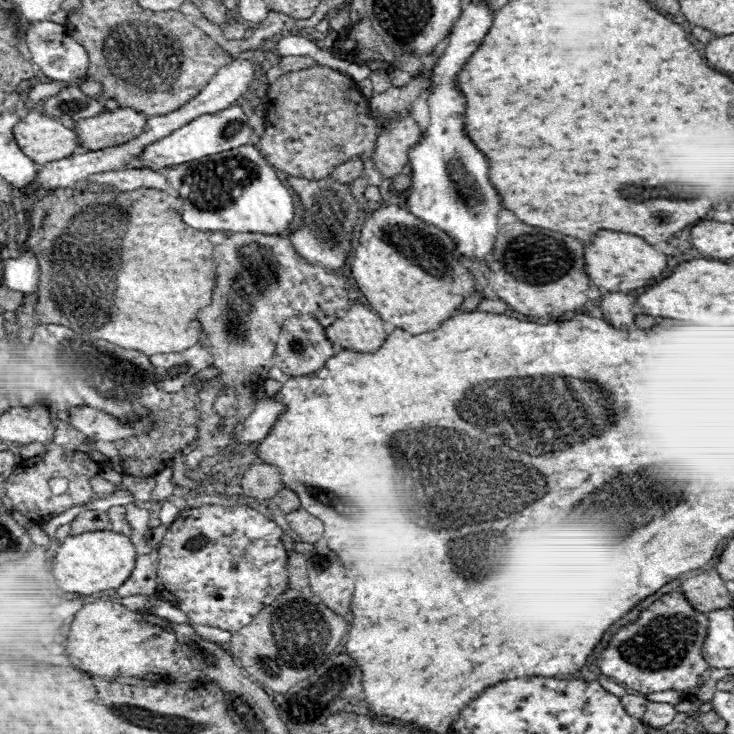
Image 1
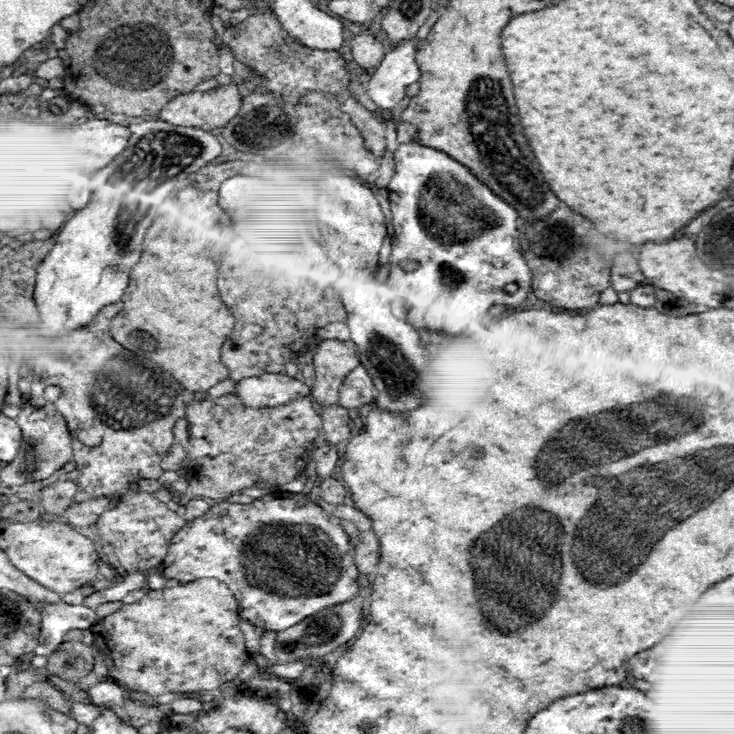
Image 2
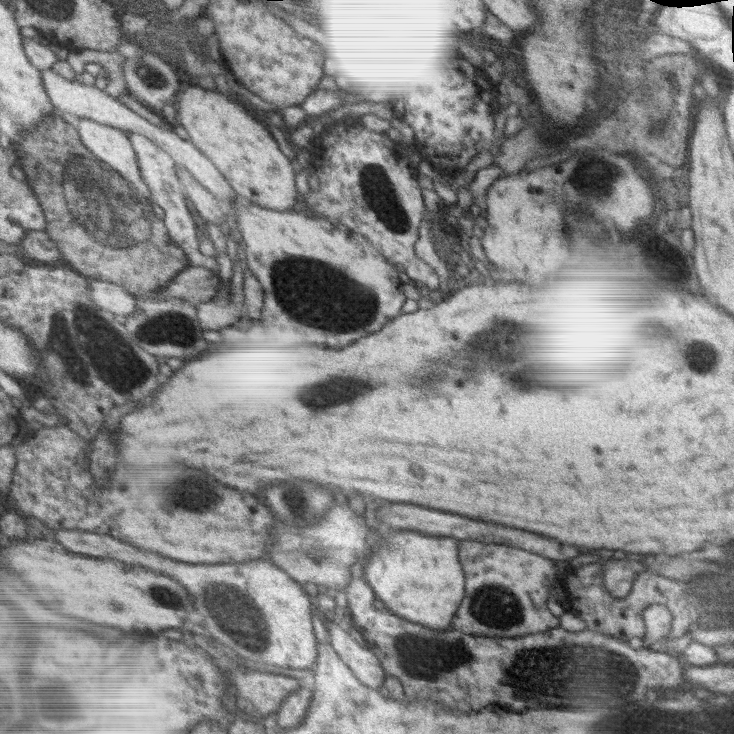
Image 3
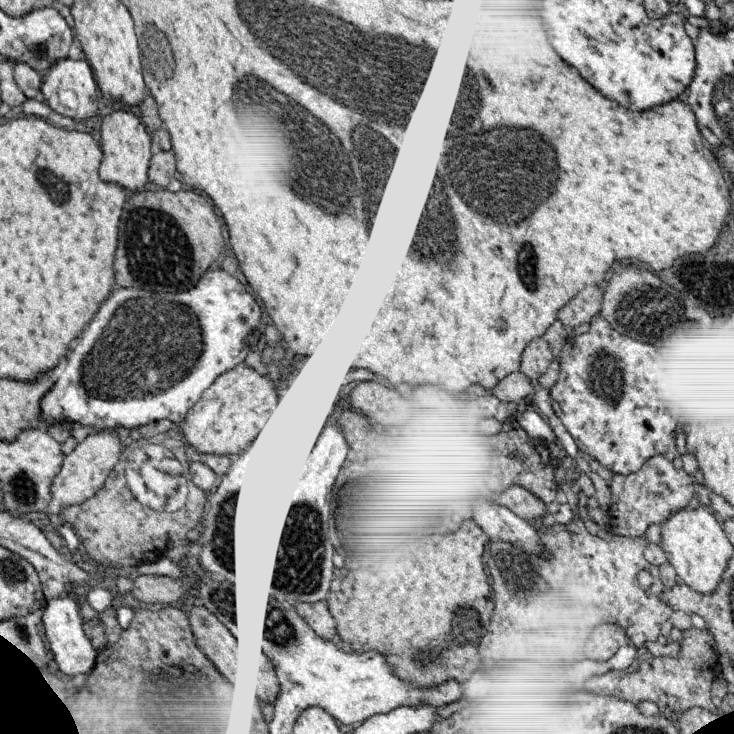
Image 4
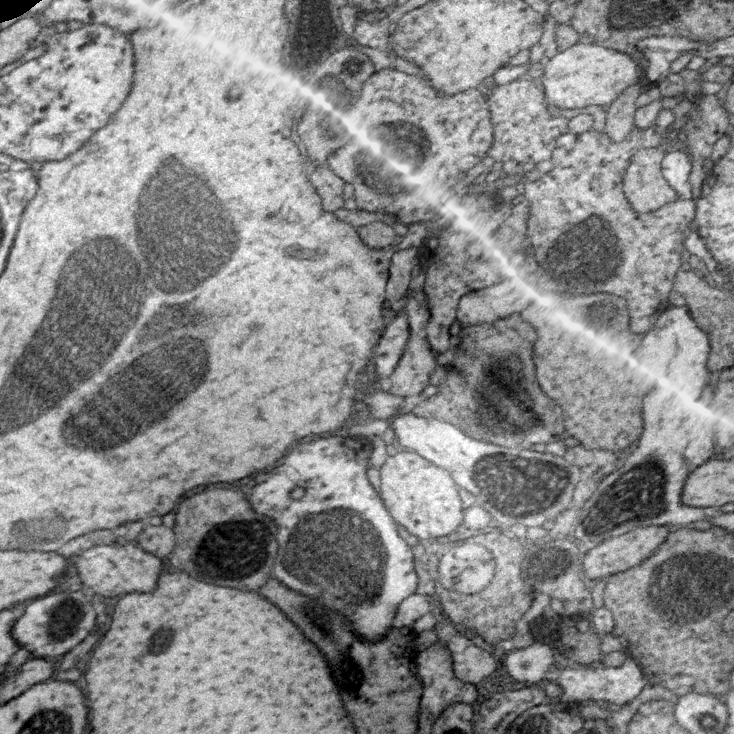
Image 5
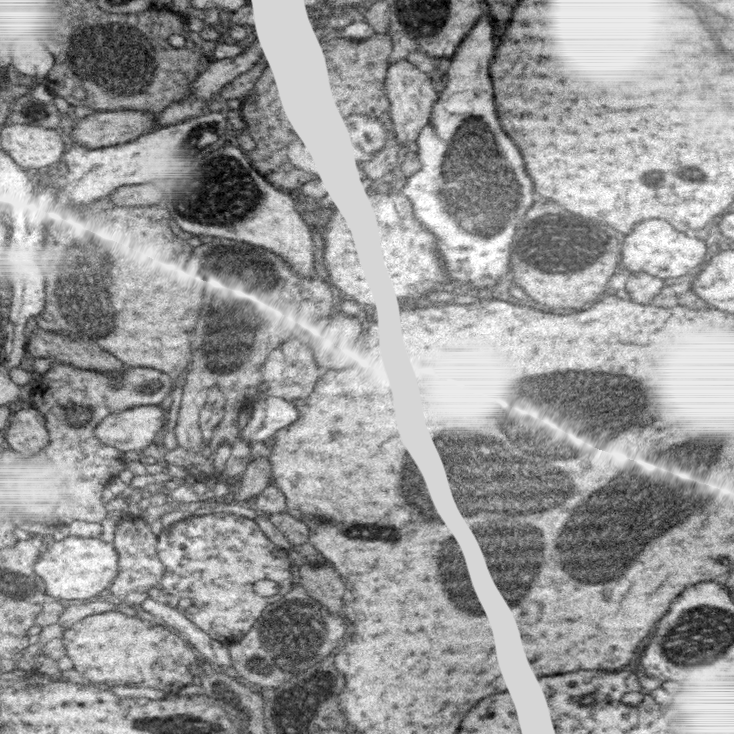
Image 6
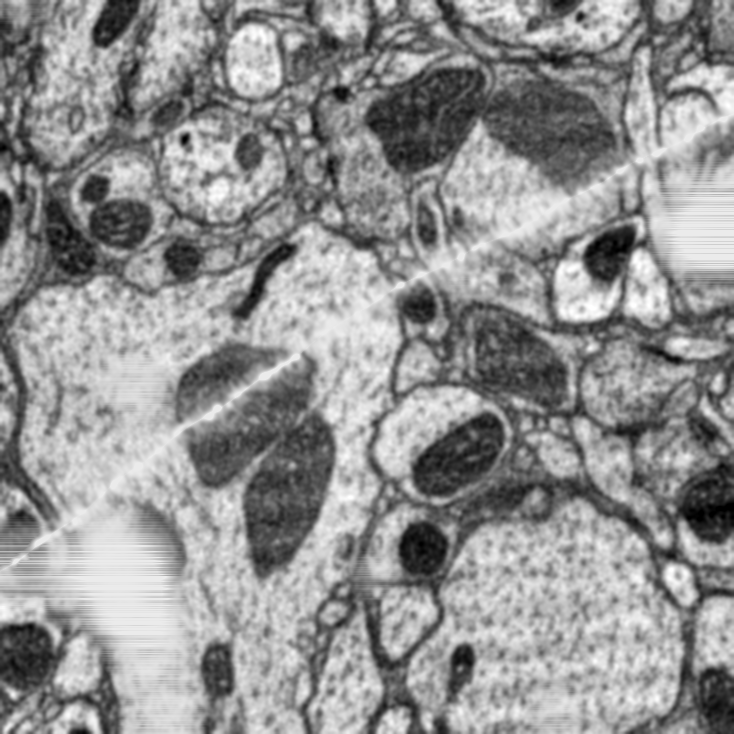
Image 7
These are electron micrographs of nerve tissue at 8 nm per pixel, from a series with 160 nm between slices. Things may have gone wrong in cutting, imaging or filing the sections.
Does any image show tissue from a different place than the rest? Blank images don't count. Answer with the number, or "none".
3

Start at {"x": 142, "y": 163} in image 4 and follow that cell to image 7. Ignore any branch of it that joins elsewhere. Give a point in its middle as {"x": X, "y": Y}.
{"x": 405, "y": 615}

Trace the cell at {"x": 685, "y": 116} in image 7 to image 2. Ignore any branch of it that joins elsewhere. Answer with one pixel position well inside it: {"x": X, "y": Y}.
{"x": 96, "y": 144}

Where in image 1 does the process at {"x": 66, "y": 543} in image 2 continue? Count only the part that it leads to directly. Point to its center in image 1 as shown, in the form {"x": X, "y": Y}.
{"x": 89, "y": 564}

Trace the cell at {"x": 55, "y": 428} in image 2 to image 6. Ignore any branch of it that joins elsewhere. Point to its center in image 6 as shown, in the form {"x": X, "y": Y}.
{"x": 29, "y": 433}

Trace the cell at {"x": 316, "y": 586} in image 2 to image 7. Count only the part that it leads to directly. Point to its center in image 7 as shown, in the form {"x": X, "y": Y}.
{"x": 217, "y": 165}

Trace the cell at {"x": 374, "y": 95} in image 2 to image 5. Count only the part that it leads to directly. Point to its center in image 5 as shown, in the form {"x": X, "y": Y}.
{"x": 433, "y": 666}

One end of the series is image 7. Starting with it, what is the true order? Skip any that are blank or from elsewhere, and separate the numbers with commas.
7, 1, 6, 4, 5, 2

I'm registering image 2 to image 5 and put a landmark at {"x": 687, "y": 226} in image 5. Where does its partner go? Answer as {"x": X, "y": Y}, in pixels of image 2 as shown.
{"x": 23, "y": 385}

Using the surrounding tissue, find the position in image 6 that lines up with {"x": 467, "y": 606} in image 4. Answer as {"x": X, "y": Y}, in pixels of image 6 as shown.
{"x": 120, "y": 336}

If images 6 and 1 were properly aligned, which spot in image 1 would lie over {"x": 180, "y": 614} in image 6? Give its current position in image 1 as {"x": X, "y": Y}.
{"x": 188, "y": 606}

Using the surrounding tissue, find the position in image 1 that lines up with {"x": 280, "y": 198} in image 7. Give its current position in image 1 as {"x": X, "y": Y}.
{"x": 227, "y": 497}

